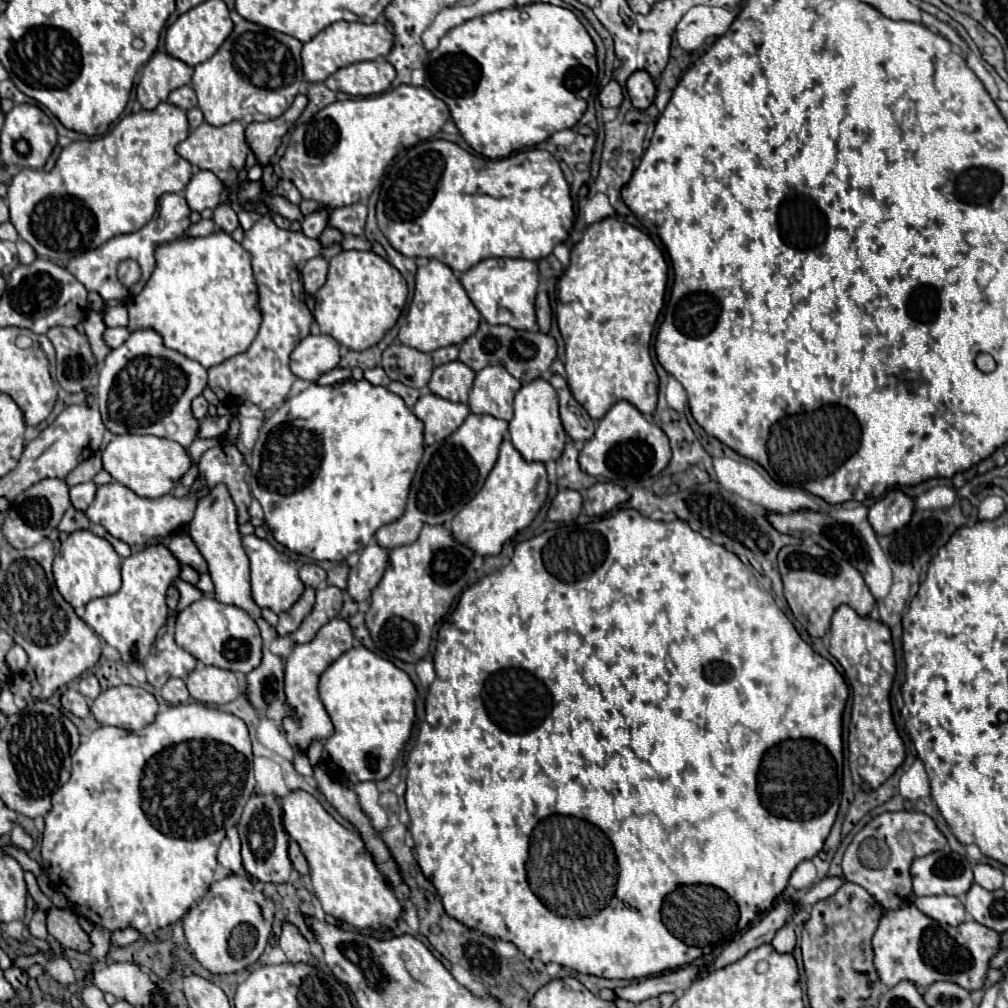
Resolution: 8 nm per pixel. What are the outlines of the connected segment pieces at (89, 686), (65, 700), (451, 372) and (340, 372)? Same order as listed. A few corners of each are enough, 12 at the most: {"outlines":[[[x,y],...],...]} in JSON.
{"outlines":[[[86,672],[78,690],[96,698],[100,694],[98,678],[92,672]],[[66,688],[60,696],[62,708],[86,718],[90,706],[76,688]],[[462,362],[434,368],[428,390],[468,402],[474,372]],[[335,368],[317,380],[319,385],[332,385],[351,377],[351,371]]]}

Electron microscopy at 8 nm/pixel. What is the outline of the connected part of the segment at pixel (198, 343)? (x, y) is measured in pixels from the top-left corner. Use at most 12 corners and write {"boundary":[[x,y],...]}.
{"boundary":[[226,232],[156,250],[130,330],[218,366],[260,328]]}

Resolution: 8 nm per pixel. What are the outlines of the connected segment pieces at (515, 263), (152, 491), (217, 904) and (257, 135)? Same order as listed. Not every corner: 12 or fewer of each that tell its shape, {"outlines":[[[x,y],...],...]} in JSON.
{"outlines":[[[486,258],[460,276],[492,326],[532,330],[538,266]],[[114,436],[104,470],[144,498],[160,498],[188,472],[168,438]],[[246,876],[210,886],[182,918],[212,974],[256,962],[272,898]],[[298,94],[274,120],[246,126],[246,142],[266,168],[282,136],[306,108]]]}

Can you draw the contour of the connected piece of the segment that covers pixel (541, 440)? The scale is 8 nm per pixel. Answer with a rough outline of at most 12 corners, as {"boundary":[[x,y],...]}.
{"boundary":[[544,378],[514,396],[508,436],[528,462],[562,456],[558,394]]}

